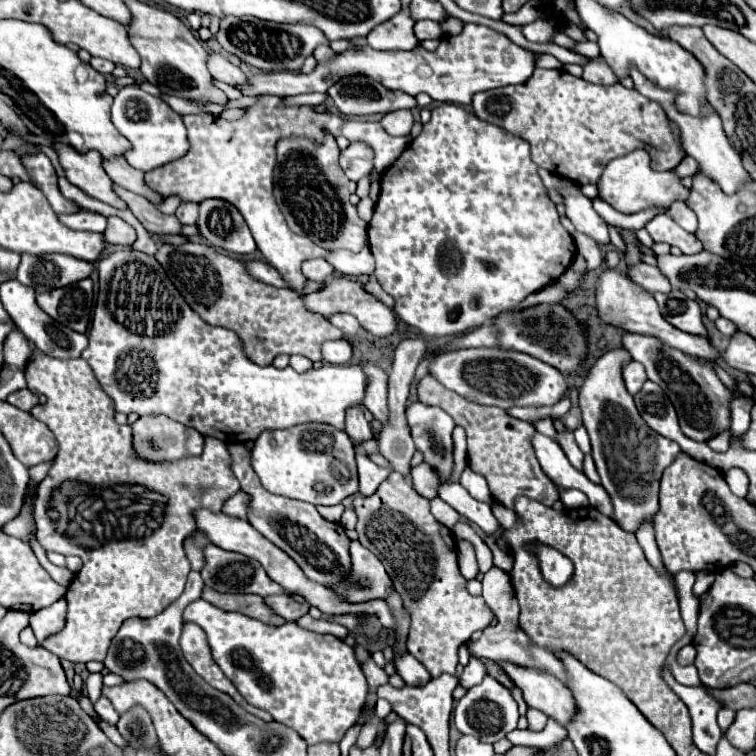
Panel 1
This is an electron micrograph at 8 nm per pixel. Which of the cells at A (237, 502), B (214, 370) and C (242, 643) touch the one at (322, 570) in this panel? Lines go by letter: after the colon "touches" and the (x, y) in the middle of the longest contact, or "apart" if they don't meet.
A: touches (248, 501)
B: touches (236, 443)
C: apart

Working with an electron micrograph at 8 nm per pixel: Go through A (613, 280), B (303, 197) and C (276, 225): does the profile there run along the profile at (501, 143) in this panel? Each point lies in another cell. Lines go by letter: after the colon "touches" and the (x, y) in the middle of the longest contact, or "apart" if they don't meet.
A: apart
B: touches (367, 234)
C: touches (398, 157)

